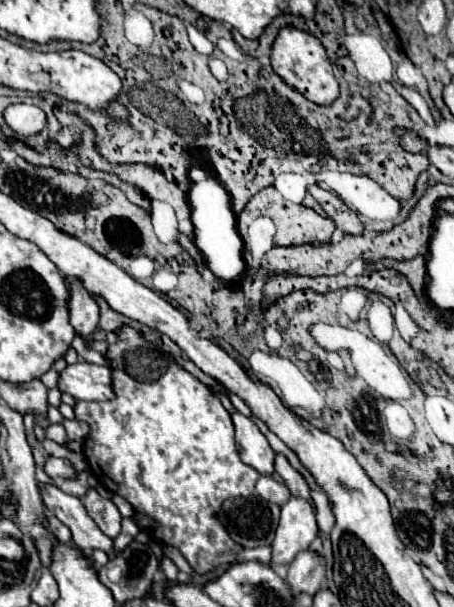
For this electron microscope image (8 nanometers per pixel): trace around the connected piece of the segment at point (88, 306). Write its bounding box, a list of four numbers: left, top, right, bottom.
[68,280,100,338]

